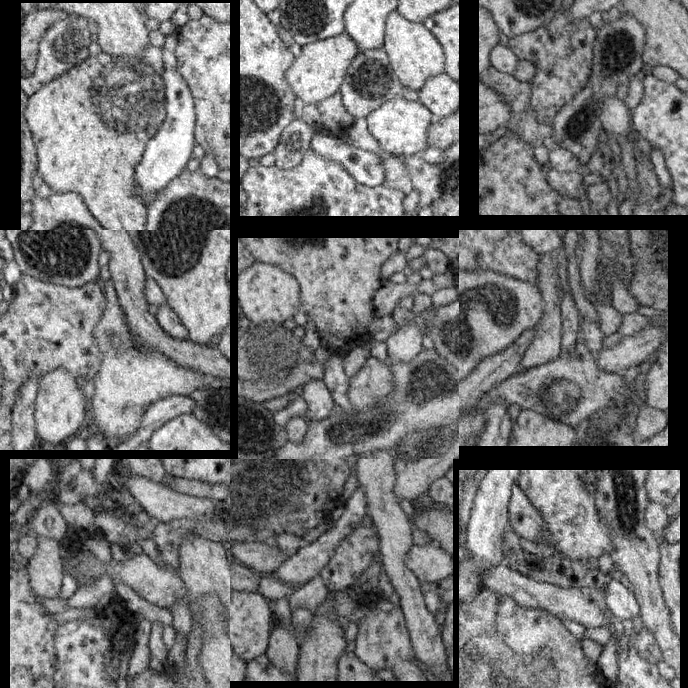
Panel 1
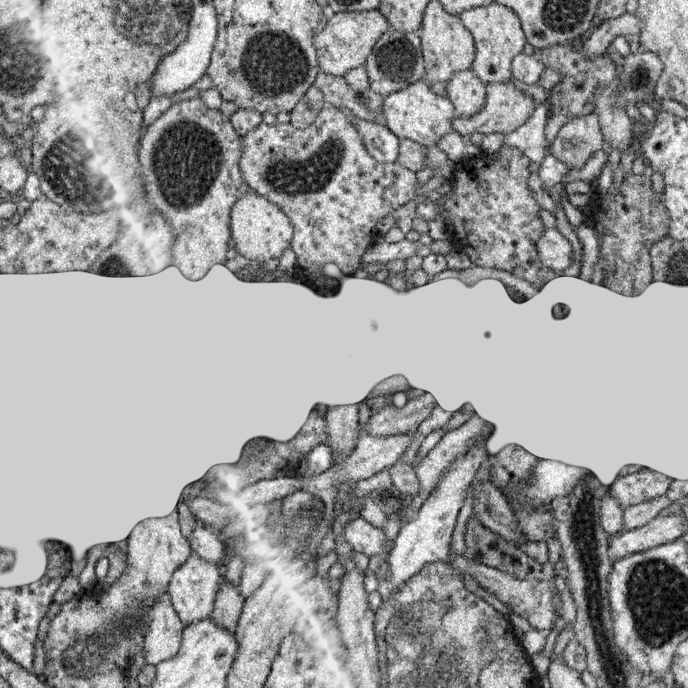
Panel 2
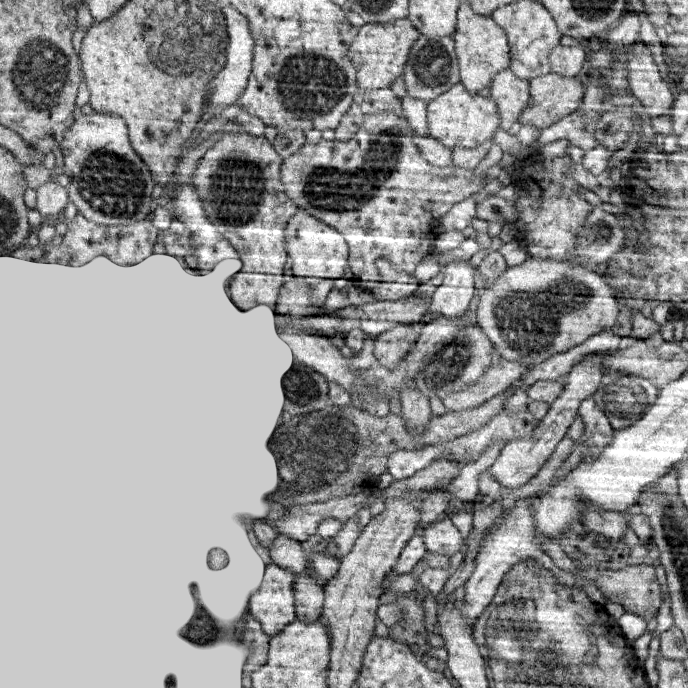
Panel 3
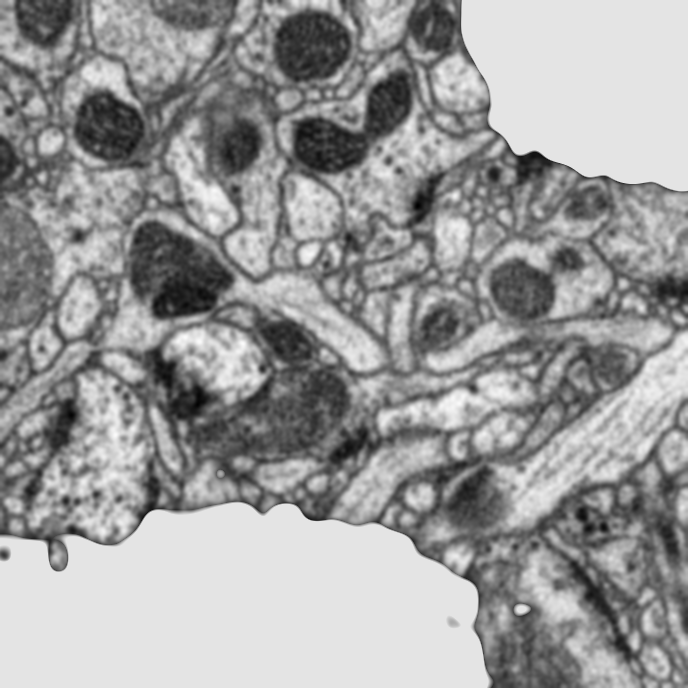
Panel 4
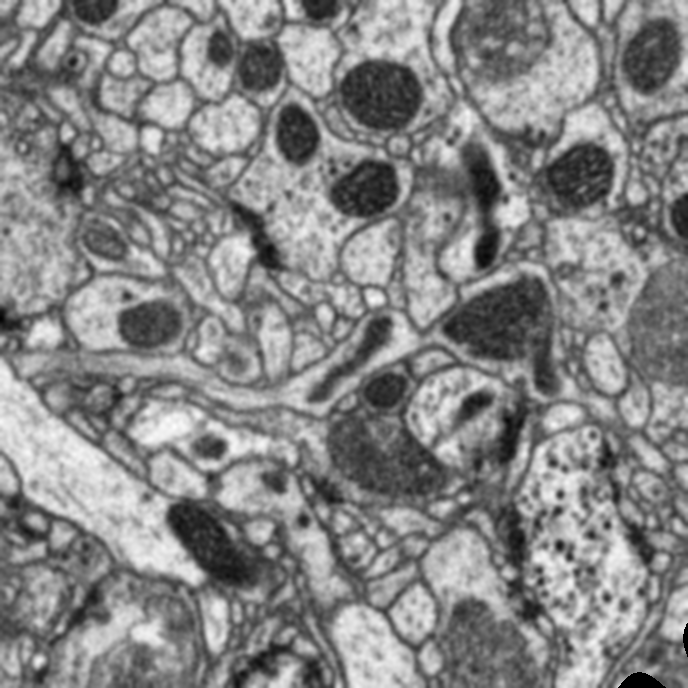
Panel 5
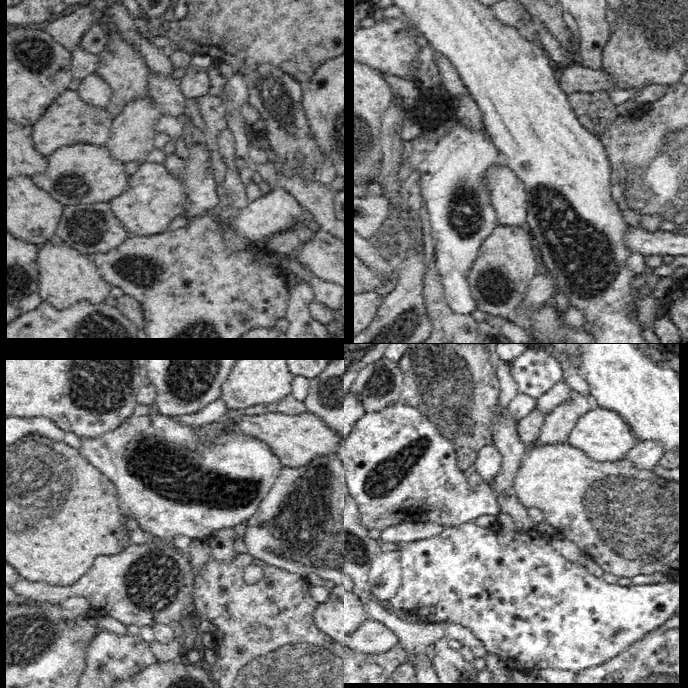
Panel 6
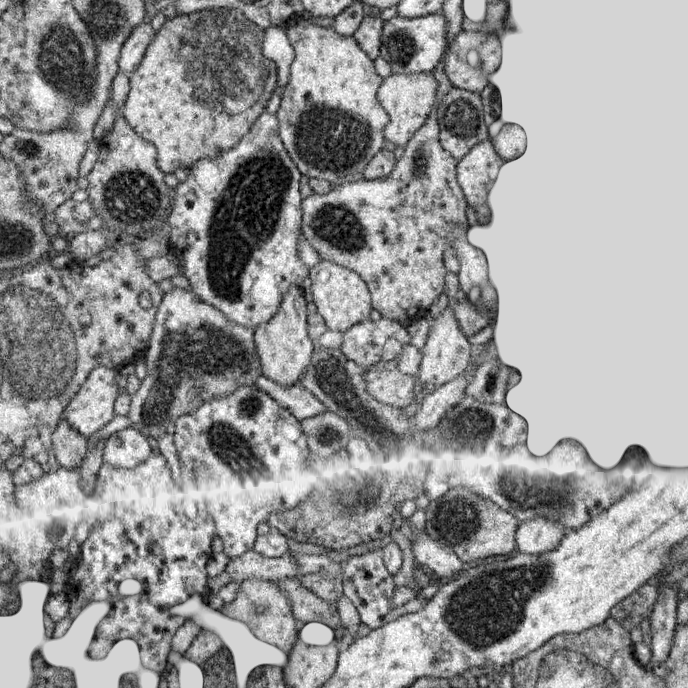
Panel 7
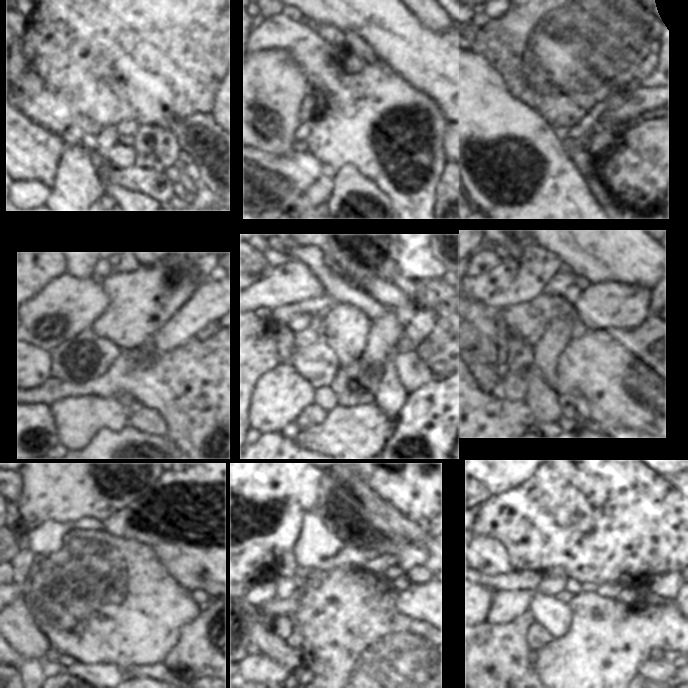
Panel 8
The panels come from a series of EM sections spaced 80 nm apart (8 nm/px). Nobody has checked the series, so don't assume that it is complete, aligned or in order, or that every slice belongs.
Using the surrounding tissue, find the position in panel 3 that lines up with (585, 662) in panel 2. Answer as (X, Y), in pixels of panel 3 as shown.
(684, 643)

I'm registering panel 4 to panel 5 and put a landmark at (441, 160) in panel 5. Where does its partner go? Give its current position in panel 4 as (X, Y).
(245, 113)

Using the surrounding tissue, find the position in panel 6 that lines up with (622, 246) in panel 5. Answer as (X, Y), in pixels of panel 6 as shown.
(224, 627)

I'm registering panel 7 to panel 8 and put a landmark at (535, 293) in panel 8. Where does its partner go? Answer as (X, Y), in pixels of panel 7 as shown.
(349, 595)

